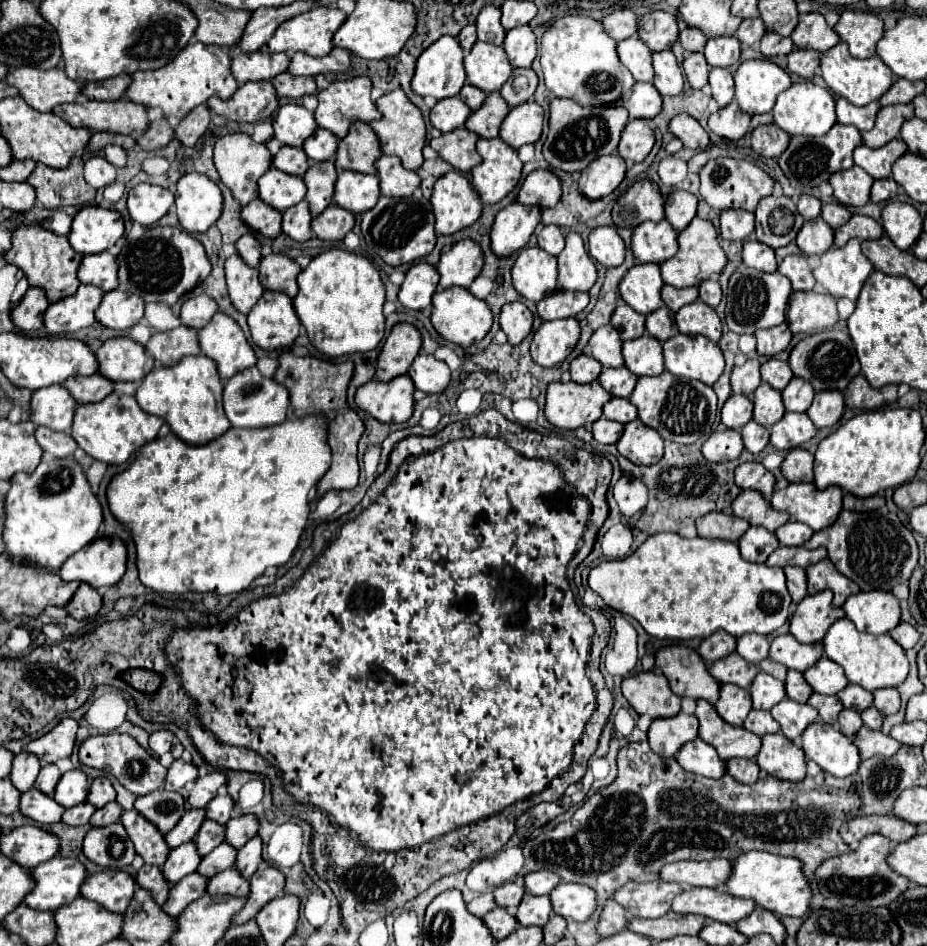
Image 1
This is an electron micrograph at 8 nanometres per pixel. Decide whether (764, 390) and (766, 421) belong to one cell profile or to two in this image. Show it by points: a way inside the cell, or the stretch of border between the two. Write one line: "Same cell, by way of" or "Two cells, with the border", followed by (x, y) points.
Same cell, by way of (773, 407)

